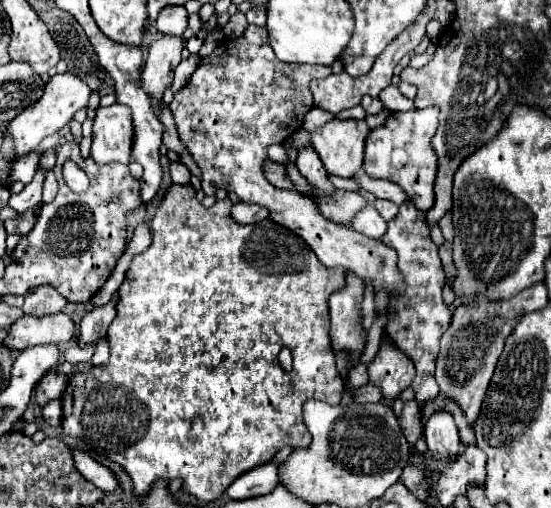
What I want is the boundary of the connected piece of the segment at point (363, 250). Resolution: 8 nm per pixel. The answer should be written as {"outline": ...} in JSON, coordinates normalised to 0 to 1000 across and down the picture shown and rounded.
{"outline":[[[450,49],[436,77],[407,73],[403,85],[396,85],[396,93],[363,120],[345,159],[327,179],[316,183],[309,219],[316,222],[327,274],[338,281],[348,313],[367,337],[367,376],[374,384],[388,384],[388,368],[407,368],[414,380],[428,380],[428,388],[443,400],[468,400],[486,411],[490,431],[497,439],[548,467],[563,482],[563,490],[574,498],[584,522],[624,526],[653,541],[664,557],[675,557],[679,565],[722,569],[722,561],[730,561],[730,541],[722,537],[722,526],[719,526],[715,490],[693,482],[682,470],[646,459],[642,451],[635,451],[635,443],[613,443],[606,435],[595,435],[581,419],[577,404],[555,380],[544,380],[537,372],[526,372],[526,376],[505,372],[490,364],[483,348],[475,348],[475,317],[483,313],[483,293],[494,281],[512,281],[534,258],[548,254],[552,226],[570,211],[563,159],[595,152],[599,144],[603,144],[599,132],[588,132],[588,128],[526,128],[526,124],[505,120],[497,112],[497,100],[486,89],[483,57]]]}

